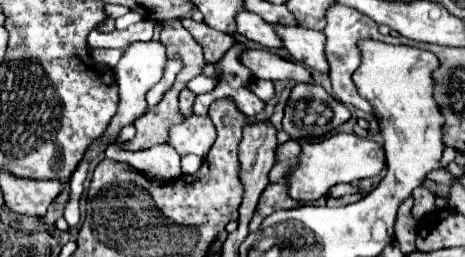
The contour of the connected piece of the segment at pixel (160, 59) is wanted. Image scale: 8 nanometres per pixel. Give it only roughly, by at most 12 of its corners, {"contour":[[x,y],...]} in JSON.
{"contour":[[134,42],[116,72],[120,108],[106,138],[148,110],[144,96],[162,78],[162,42]]}

